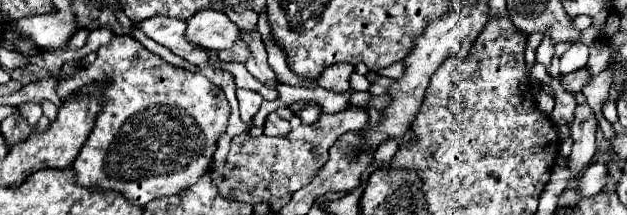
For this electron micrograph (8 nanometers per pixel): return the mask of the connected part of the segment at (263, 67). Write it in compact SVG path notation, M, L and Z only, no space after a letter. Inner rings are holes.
M255 29L253 33L245 33L245 31L243 31L243 33L241 33L241 39L247 41L249 47L251 47L251 57L249 57L249 61L245 63L247 71L249 71L259 83L263 83L265 87L275 89L279 81L277 81L275 71L273 71L273 69L269 67L269 63L267 63L267 51L265 51L263 39L257 37L257 29Z

